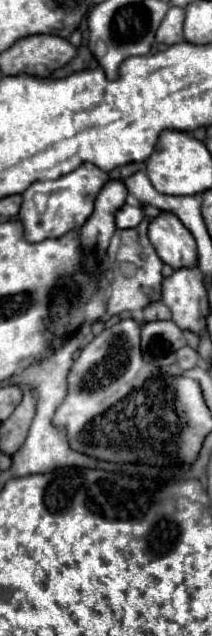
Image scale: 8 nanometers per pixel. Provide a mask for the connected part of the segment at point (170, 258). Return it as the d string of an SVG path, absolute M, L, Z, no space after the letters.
M160 212L150 220L148 238L162 262L172 268L196 266L196 240L172 212Z

